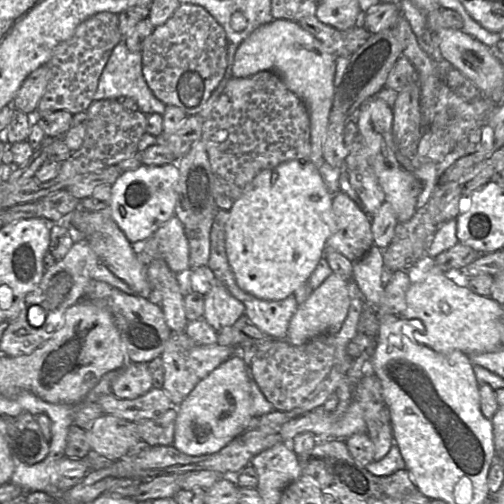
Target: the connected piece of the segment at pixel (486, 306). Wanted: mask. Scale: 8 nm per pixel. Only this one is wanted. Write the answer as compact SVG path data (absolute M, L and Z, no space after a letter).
M435 264L425 273L414 265L408 273L412 283L406 293L406 309L401 316L421 320L424 324L424 333L415 332L412 335L416 342L441 353L459 350L468 355L492 352L503 346L503 309L491 296L474 293L467 287L467 280L457 279L461 277L459 272L445 273Z

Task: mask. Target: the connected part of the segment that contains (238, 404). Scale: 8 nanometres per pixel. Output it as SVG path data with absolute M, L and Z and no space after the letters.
M233 355L200 381L177 407L173 445L177 450L190 456L214 454L248 428L255 428L252 427L254 418L250 368L242 357Z

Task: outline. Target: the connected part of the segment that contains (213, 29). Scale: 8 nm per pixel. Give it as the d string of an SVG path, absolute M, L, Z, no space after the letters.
M180 4L173 15L163 24L156 27L150 37L147 39L142 49L142 72L147 85L153 94L165 105L172 105L181 108L188 116L199 114L205 103L210 98L212 92L219 85L225 75L227 68L227 37L223 27L202 7L195 4Z

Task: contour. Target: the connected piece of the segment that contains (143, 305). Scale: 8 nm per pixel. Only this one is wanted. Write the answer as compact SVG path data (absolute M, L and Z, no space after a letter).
M94 279L88 283L83 300L88 300L96 306L109 310L119 330L124 351L129 361L149 363L161 356L172 330L167 325L160 305L138 295L126 294L106 282Z

